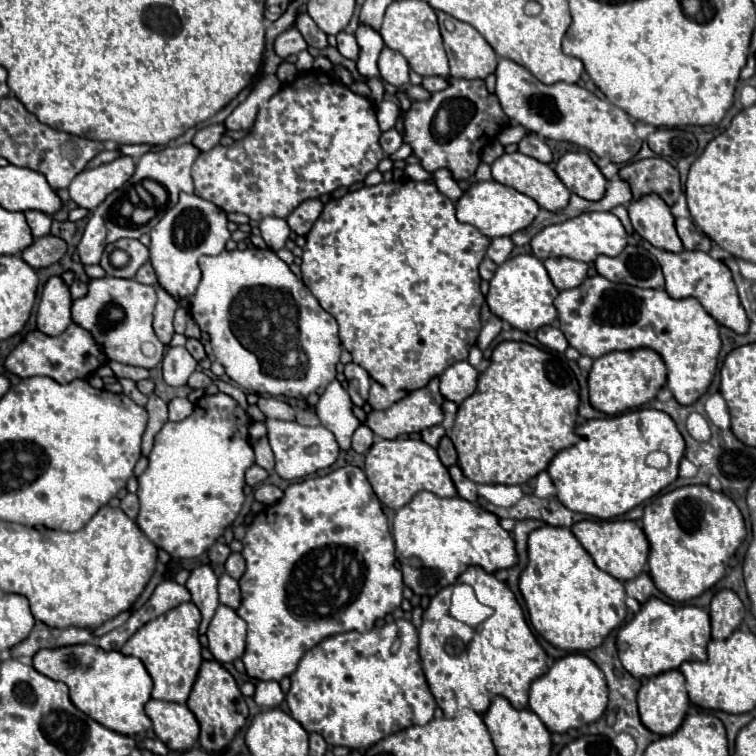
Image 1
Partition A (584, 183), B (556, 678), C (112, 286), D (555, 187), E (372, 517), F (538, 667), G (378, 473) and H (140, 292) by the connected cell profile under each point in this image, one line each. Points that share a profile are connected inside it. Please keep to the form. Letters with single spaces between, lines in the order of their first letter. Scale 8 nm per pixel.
A
B
C H
D
E
F
G

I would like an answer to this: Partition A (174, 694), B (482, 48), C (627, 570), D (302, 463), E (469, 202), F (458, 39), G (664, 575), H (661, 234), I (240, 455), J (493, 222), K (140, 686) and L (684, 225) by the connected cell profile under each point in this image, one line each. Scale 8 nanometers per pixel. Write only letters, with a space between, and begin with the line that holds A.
A
B F
C
D
E J
G
H
I
K
L

